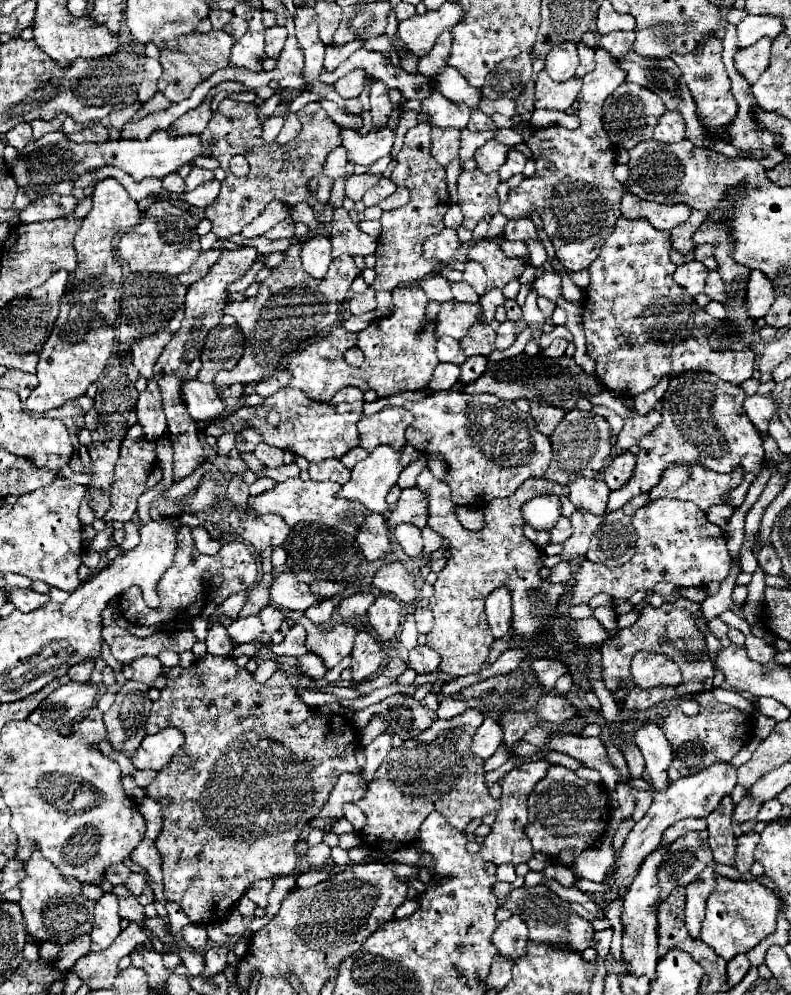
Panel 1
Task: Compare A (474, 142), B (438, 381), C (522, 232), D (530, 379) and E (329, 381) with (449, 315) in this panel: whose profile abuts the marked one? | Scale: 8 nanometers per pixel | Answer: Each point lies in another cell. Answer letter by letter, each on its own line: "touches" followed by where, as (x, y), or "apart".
A: apart
B: apart
C: apart
D: apart
E: touches (436, 327)

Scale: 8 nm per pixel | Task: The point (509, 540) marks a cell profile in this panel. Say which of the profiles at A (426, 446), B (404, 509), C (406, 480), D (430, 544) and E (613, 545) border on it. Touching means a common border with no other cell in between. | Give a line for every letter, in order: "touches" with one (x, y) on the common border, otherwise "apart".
A: touches (514, 491)
B: touches (426, 502)
C: touches (418, 475)
D: touches (436, 532)
E: apart

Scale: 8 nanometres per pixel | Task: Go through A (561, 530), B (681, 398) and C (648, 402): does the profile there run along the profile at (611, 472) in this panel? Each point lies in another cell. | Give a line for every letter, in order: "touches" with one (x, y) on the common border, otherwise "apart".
A: apart
B: touches (628, 479)
C: apart

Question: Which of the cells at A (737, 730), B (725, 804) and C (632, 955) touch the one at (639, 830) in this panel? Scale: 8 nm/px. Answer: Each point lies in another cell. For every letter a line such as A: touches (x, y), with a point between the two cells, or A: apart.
A: touches (709, 766)
B: touches (717, 805)
C: touches (640, 867)

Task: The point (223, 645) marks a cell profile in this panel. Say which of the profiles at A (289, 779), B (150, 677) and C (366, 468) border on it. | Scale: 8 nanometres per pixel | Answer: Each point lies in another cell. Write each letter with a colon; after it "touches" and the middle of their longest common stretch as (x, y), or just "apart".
A: touches (217, 655)
B: apart
C: apart

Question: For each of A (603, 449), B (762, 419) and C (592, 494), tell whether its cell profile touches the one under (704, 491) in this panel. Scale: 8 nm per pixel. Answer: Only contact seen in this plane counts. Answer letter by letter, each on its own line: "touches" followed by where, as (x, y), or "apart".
A: apart
B: apart
C: apart

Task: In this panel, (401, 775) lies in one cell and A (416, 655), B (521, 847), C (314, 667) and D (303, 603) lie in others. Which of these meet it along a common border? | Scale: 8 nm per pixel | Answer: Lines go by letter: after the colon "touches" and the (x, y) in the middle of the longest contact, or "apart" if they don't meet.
A: apart
B: touches (500, 806)
C: apart
D: apart

